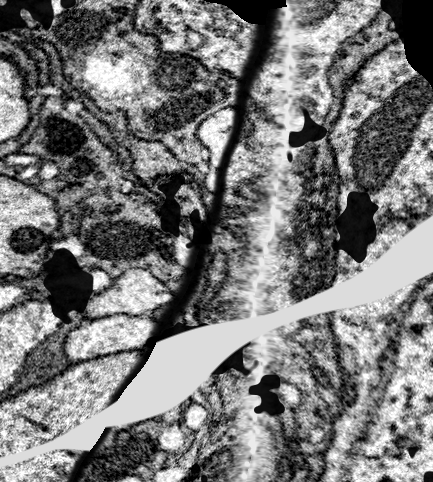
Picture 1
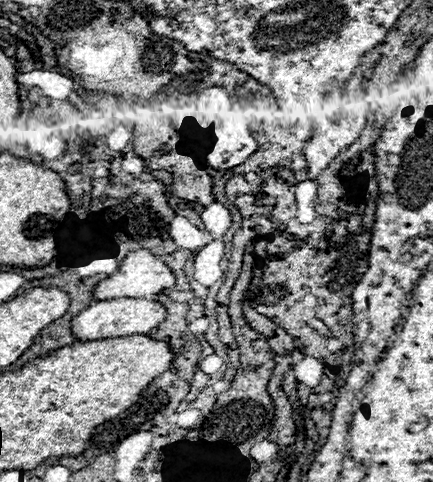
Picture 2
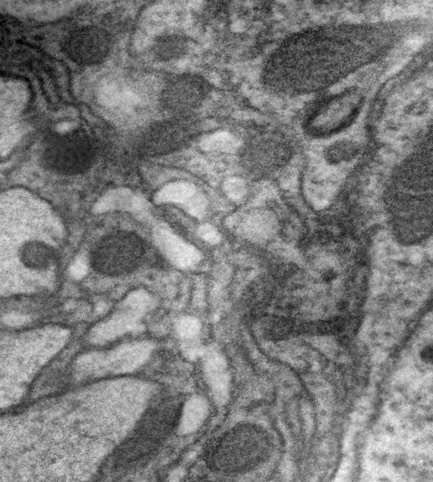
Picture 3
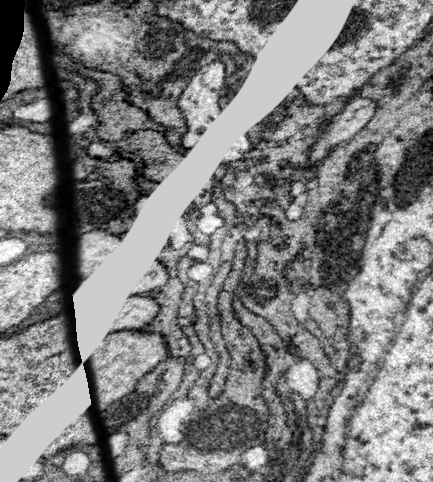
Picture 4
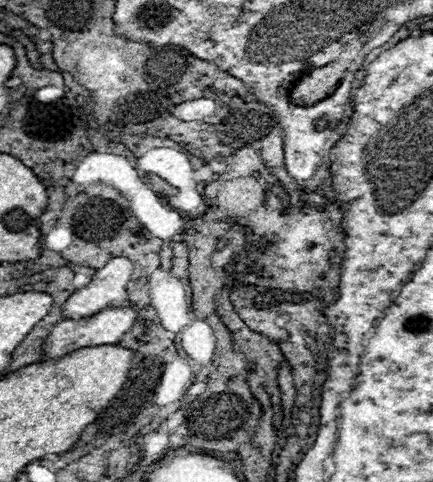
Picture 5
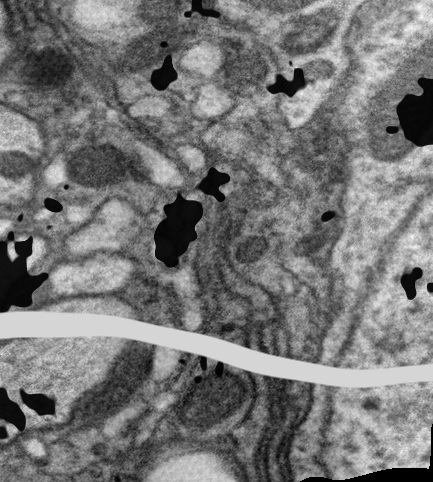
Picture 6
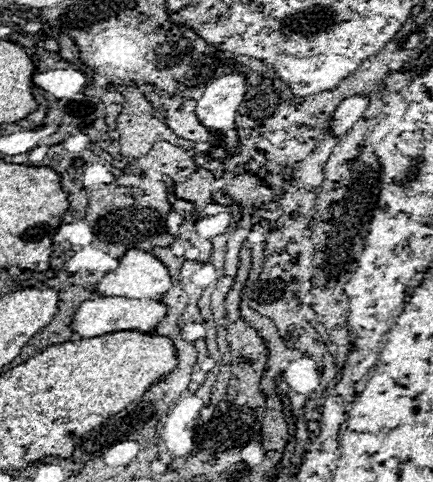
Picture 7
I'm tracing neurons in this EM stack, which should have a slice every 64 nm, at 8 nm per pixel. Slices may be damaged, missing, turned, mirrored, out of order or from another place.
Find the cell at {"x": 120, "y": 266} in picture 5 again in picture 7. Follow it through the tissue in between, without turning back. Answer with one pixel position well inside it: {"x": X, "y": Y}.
{"x": 139, "y": 276}

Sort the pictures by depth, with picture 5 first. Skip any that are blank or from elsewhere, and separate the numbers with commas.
5, 3, 6, 1, 2, 4, 7

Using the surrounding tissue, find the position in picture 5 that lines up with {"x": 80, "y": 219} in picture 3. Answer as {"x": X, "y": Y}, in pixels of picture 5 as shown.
{"x": 63, "y": 187}

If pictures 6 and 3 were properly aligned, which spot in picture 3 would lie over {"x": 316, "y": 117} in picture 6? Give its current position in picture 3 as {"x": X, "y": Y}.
{"x": 341, "y": 199}

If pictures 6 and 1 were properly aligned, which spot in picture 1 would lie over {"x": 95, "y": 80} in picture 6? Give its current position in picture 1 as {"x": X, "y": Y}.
{"x": 110, "y": 151}

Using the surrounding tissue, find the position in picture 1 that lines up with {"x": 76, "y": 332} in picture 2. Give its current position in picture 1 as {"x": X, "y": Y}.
{"x": 72, "y": 350}

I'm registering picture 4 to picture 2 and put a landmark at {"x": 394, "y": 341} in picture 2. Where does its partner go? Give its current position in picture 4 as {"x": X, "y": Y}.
{"x": 388, "y": 349}

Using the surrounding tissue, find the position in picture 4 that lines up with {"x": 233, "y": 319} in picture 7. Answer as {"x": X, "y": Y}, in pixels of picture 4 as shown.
{"x": 230, "y": 315}

